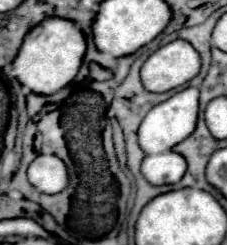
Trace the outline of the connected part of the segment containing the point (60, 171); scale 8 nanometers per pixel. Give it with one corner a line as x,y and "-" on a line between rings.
39,155
27,169
29,183
41,193
61,193
69,179
65,163
55,155

